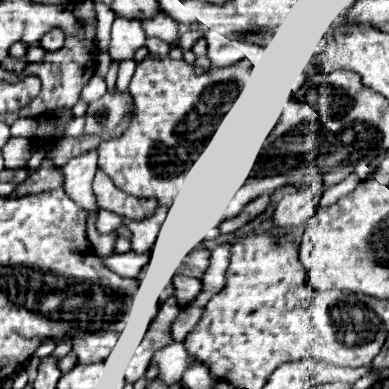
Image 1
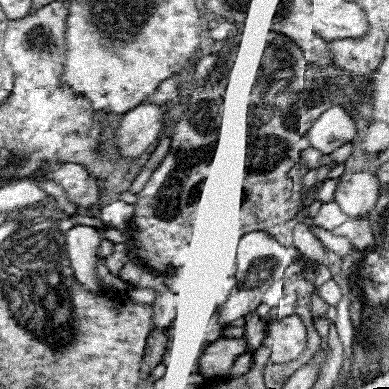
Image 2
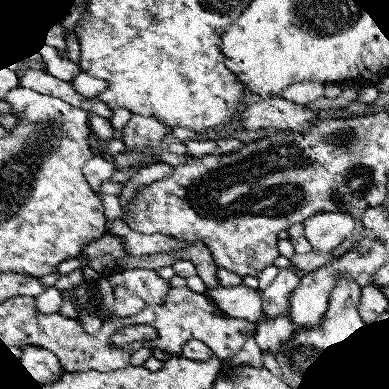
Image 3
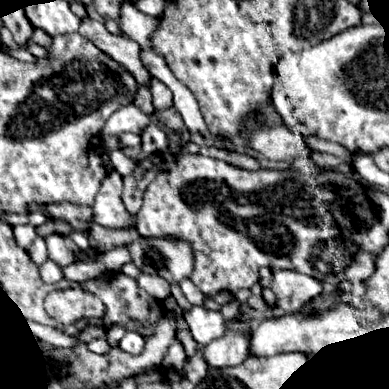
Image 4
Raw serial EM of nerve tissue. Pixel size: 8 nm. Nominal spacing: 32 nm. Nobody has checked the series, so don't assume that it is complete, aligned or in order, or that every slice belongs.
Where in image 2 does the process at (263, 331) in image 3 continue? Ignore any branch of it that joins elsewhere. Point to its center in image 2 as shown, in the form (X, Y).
(356, 193)

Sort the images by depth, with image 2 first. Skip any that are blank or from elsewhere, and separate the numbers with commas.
2, 4, 1, 3

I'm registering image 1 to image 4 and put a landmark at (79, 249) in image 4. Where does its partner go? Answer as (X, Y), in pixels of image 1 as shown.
(35, 149)

